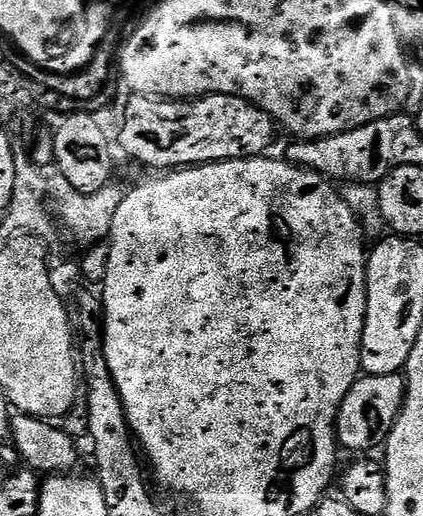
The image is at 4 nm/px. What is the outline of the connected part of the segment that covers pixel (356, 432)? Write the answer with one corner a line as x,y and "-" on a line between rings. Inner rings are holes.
364,374
356,379
349,389
345,401
339,406
339,416
335,419
335,437
340,448
355,453
371,453
374,447
382,448
386,444
389,433
397,421
403,408
403,398
407,392
407,385
402,374
398,375
369,375

